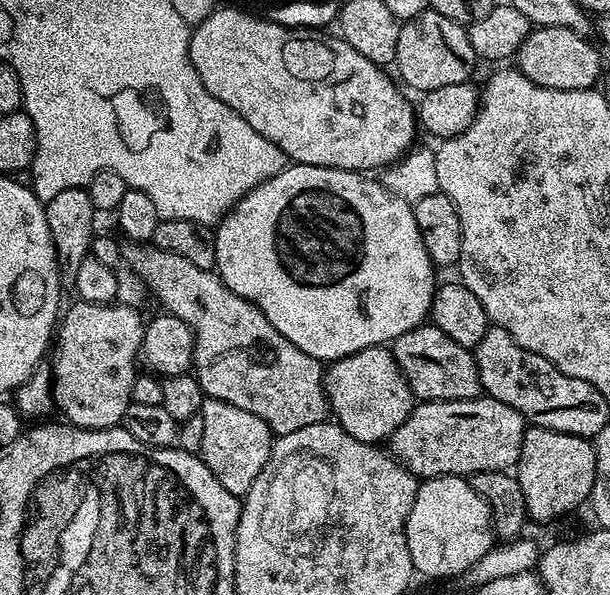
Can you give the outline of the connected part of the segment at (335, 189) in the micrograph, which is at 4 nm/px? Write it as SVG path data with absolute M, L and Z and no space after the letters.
M288 164L280 174L265 180L257 188L243 195L243 199L219 219L213 230L215 270L221 281L237 296L254 302L255 307L269 320L269 324L273 324L273 328L277 328L277 332L285 336L285 340L297 344L301 352L319 359L324 364L336 362L338 358L361 352L365 348L390 344L397 336L424 325L431 313L431 301L437 285L437 267L431 263L429 252L421 240L412 203L388 190L382 181L375 179L374 182L371 178L374 177L358 170Z

